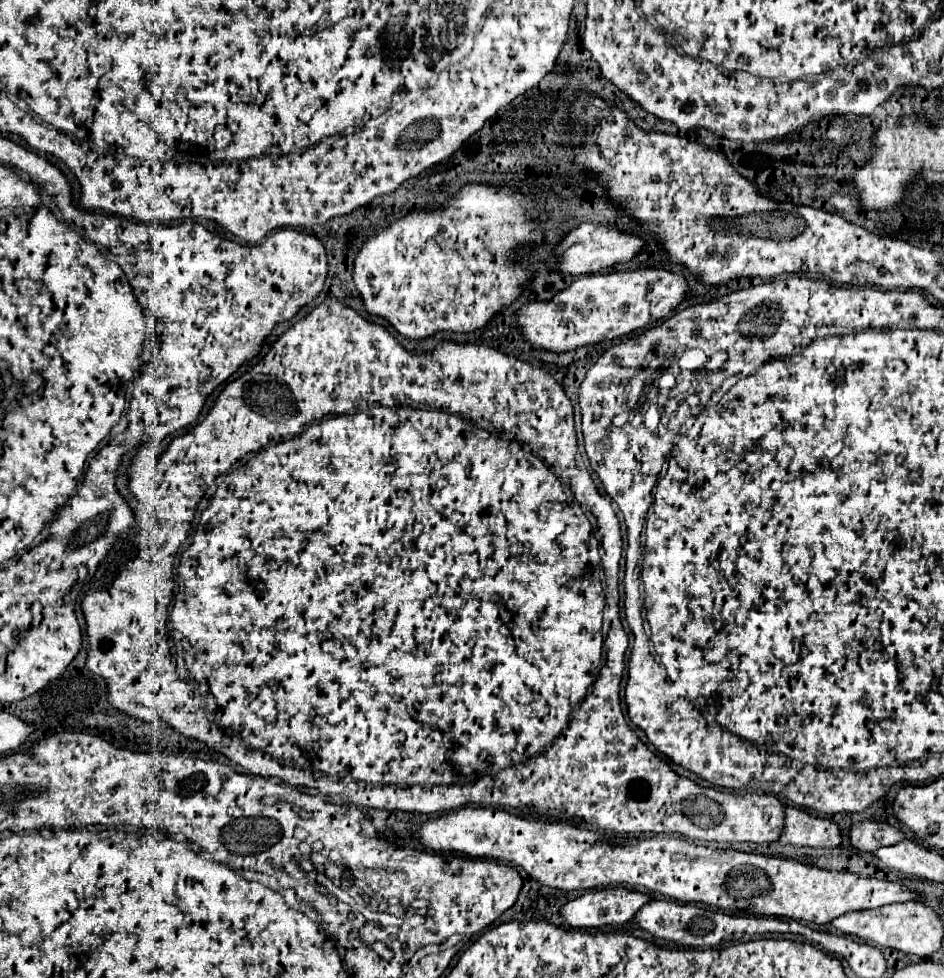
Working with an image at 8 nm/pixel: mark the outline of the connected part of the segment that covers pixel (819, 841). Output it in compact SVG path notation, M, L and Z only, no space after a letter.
M786 808L784 820L784 832L780 836L782 844L810 848L834 848L842 844L840 828L828 818L820 818L798 808Z

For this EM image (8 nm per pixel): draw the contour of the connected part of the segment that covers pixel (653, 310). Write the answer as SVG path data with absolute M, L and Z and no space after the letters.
M640 268L630 272L612 272L582 276L550 302L534 302L518 312L518 324L524 338L538 348L566 352L586 344L614 340L638 328L668 316L688 298L688 284L682 274L664 268Z

